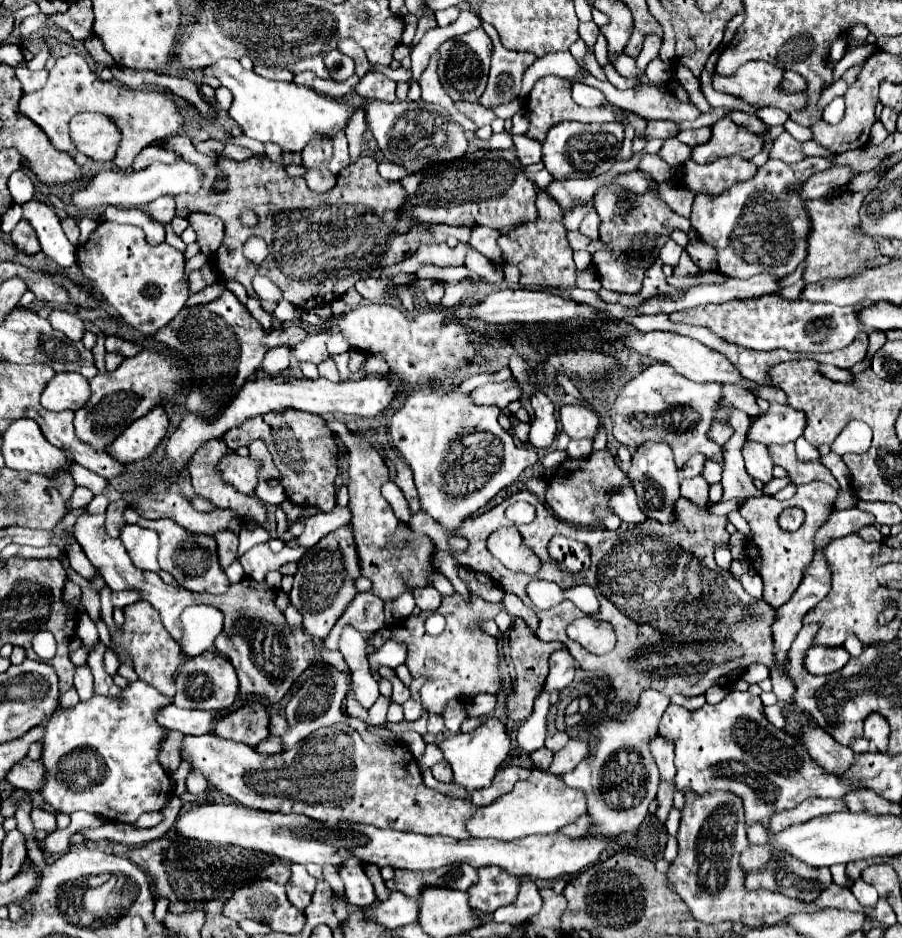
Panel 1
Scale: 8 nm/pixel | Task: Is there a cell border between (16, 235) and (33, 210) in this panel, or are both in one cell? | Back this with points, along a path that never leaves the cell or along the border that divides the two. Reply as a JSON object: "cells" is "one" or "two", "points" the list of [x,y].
{"cells":"two","points":[[23,218],[26,219],[26,221],[28,221],[30,225],[32,225],[33,230],[36,232],[37,242],[40,242],[41,250]]}

